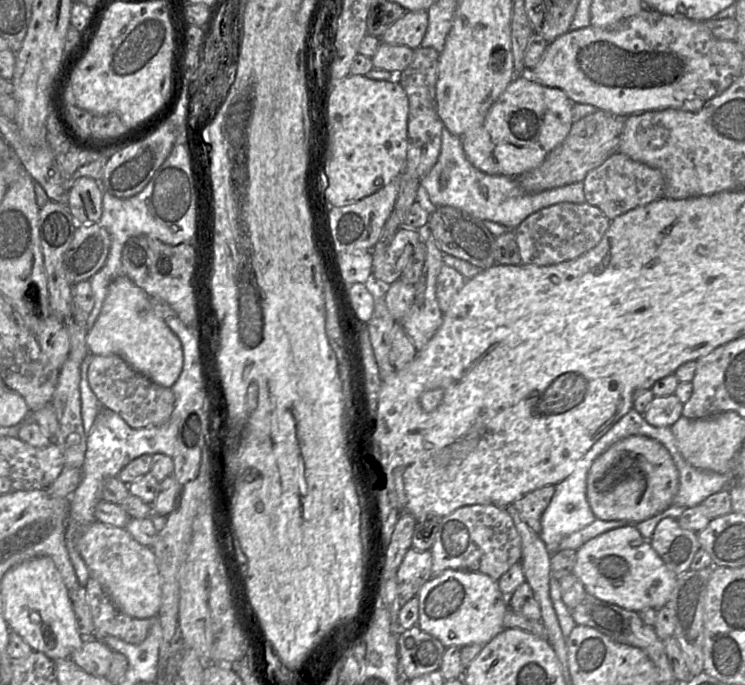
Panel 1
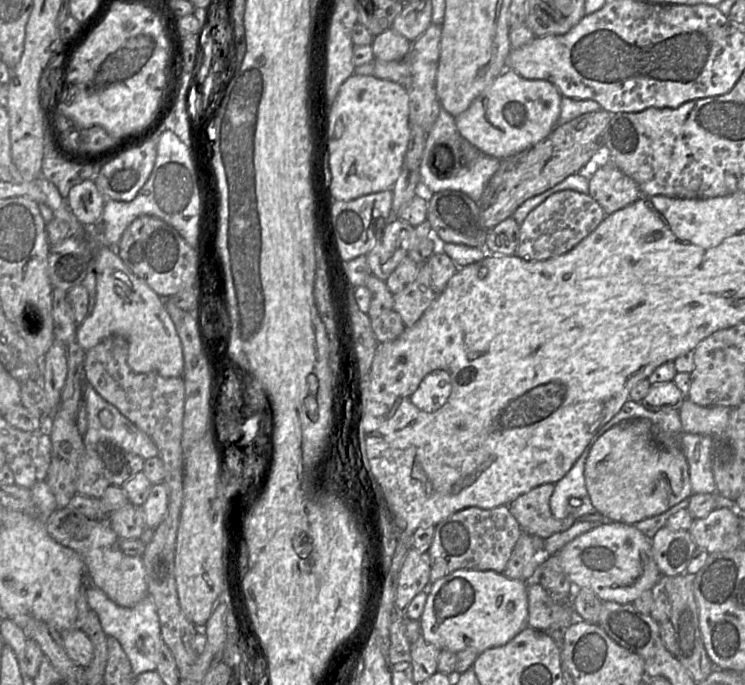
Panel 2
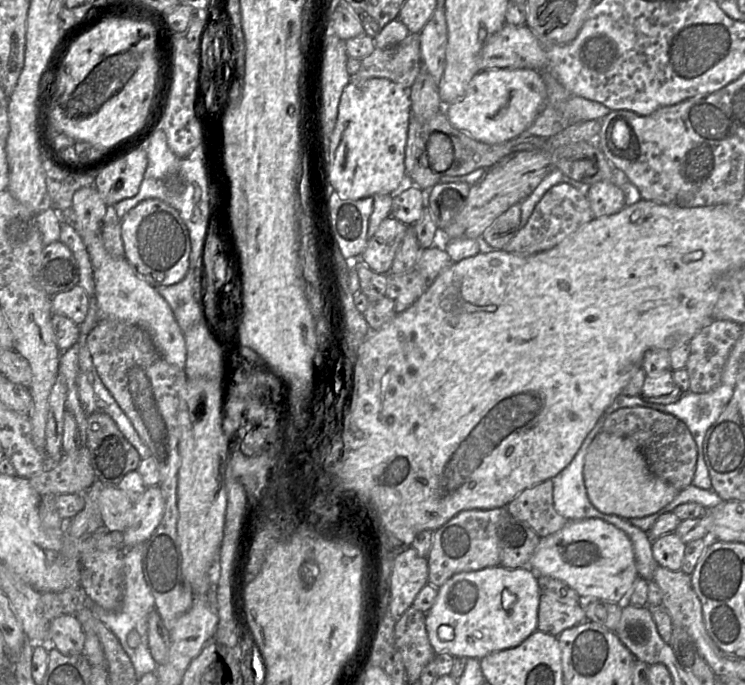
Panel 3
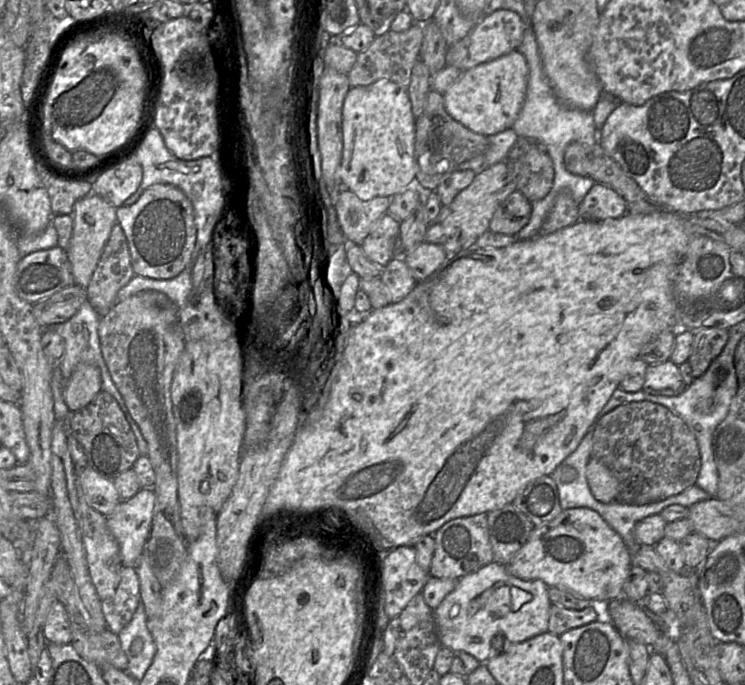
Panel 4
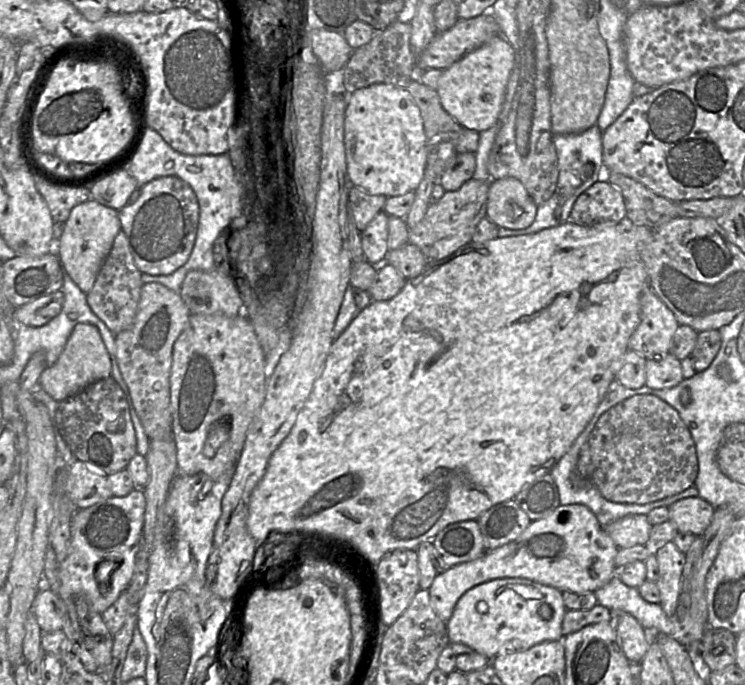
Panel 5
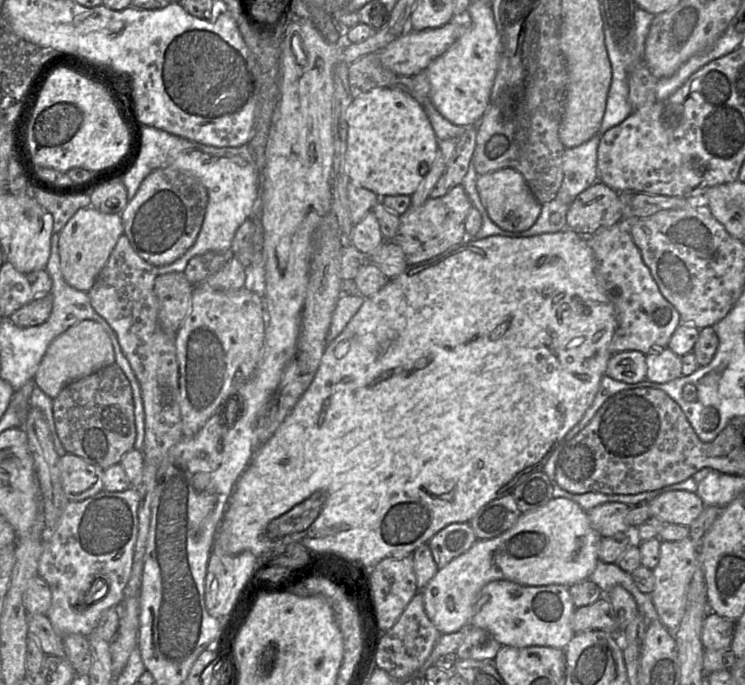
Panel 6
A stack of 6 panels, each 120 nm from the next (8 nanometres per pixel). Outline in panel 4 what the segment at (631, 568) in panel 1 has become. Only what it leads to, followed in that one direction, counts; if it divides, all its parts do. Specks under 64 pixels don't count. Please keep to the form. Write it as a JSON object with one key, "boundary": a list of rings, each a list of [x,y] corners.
{"boundary":[[[571,508],[562,510],[562,512],[553,520],[542,526],[537,526],[531,532],[527,542],[518,551],[514,559],[506,566],[510,574],[522,580],[542,580],[548,587],[557,587],[566,590],[582,599],[590,602],[611,601],[623,595],[623,586],[632,568],[631,554],[625,545],[621,536],[594,510],[589,508]]]}

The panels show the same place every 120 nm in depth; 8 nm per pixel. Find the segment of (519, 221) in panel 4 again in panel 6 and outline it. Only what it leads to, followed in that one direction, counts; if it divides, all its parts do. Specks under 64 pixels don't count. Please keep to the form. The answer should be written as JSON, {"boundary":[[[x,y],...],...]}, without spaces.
{"boundary":[[[503,168],[477,177],[477,190],[491,220],[510,232],[522,232],[537,221],[542,205],[528,187],[524,177],[512,168]]]}

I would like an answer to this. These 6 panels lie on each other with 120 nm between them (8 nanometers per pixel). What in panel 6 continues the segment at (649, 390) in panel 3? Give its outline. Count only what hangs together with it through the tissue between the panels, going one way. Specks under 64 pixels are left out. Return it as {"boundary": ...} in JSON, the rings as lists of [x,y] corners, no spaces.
{"boundary":[[[669,347],[646,355],[647,379],[651,382],[666,383],[682,376],[682,357]]]}

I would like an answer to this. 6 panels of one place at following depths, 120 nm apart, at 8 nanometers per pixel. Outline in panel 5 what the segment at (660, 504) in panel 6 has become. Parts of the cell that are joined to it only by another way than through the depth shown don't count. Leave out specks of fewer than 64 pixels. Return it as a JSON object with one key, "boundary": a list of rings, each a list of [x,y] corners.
{"boundary":[[[700,496],[687,497],[669,508],[669,520],[679,532],[701,536],[709,527],[716,509]]]}

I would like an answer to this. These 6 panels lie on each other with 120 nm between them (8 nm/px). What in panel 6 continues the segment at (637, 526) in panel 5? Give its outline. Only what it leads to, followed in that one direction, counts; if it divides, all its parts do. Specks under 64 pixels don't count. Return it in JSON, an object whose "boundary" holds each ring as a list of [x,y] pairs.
{"boundary":[[[619,502],[600,504],[587,512],[590,524],[601,537],[628,533],[632,527],[628,521],[629,506]]]}

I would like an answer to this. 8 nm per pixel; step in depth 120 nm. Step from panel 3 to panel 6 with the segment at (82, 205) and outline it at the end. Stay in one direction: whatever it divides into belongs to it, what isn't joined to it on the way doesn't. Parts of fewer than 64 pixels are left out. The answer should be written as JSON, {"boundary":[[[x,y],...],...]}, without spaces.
{"boundary":[[[92,206],[79,209],[59,232],[60,269],[65,282],[79,291],[88,292],[107,263],[113,248],[122,234],[124,234],[124,227],[120,214],[103,213]]]}

